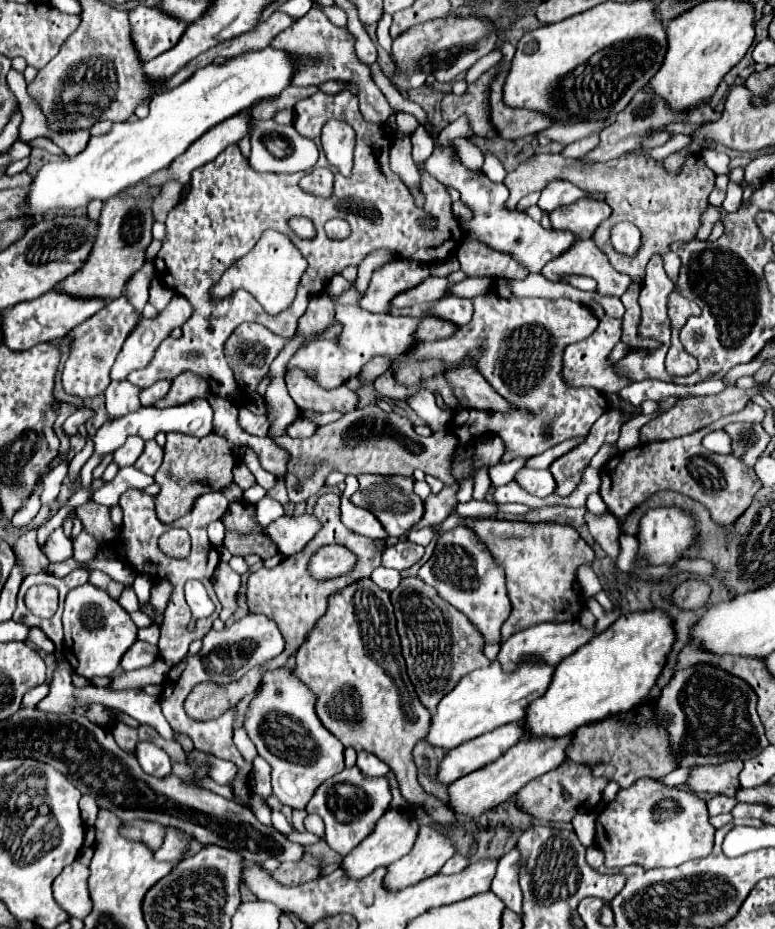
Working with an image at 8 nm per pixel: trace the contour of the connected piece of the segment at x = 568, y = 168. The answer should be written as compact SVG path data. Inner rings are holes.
M538 154L538 156L528 158L526 162L522 162L514 172L510 172L504 178L504 184L509 190L506 207L510 210L516 209L518 200L522 196L542 190L552 180L568 180L582 190L606 194L606 202L610 204L612 214L608 220L604 220L596 228L592 240L608 256L610 264L616 270L630 274L634 282L642 282L645 277L646 264L654 254L662 256L666 274L672 280L678 278L680 258L670 250L670 246L674 242L688 242L694 238L696 230L702 224L702 212L706 212L706 208L708 208L708 196L714 190L714 178L716 178L716 174L704 166L700 154L688 156L688 160L678 176L668 176L654 158L648 158L642 154L624 154L616 160L608 160L602 164L582 164L580 160L564 158L560 154ZM622 220L636 224L642 232L642 248L640 248L638 256L634 256L634 258L618 254L610 242L612 226L616 226Z

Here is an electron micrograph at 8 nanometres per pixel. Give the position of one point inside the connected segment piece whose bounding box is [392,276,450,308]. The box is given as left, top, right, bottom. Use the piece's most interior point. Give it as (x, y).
(432, 289)

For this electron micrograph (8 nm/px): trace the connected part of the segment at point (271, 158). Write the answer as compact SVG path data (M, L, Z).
M262 120L250 134L252 142L252 154L250 154L250 166L256 172L304 172L310 170L318 160L318 148L312 140L300 136L292 126L280 126L274 120Z

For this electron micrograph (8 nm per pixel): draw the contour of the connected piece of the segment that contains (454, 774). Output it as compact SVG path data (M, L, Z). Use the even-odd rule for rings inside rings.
M506 724L502 728L496 728L494 732L488 732L484 736L478 736L474 740L468 740L466 744L460 744L458 748L448 750L444 760L438 766L438 782L440 784L452 784L454 780L490 764L506 748L514 746L522 736L522 724Z

